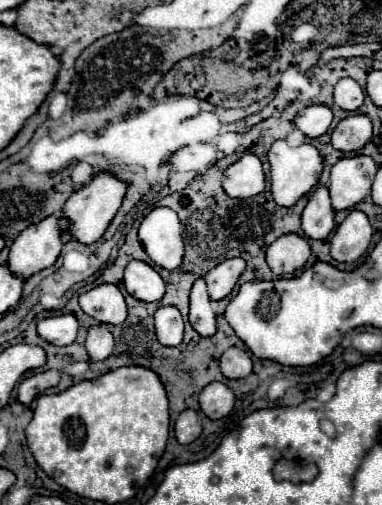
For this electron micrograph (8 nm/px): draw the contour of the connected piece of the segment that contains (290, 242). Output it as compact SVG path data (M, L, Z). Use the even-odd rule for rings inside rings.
M288 233L276 239L266 251L268 267L278 277L302 269L308 259L310 259L310 245L304 237L296 233Z

